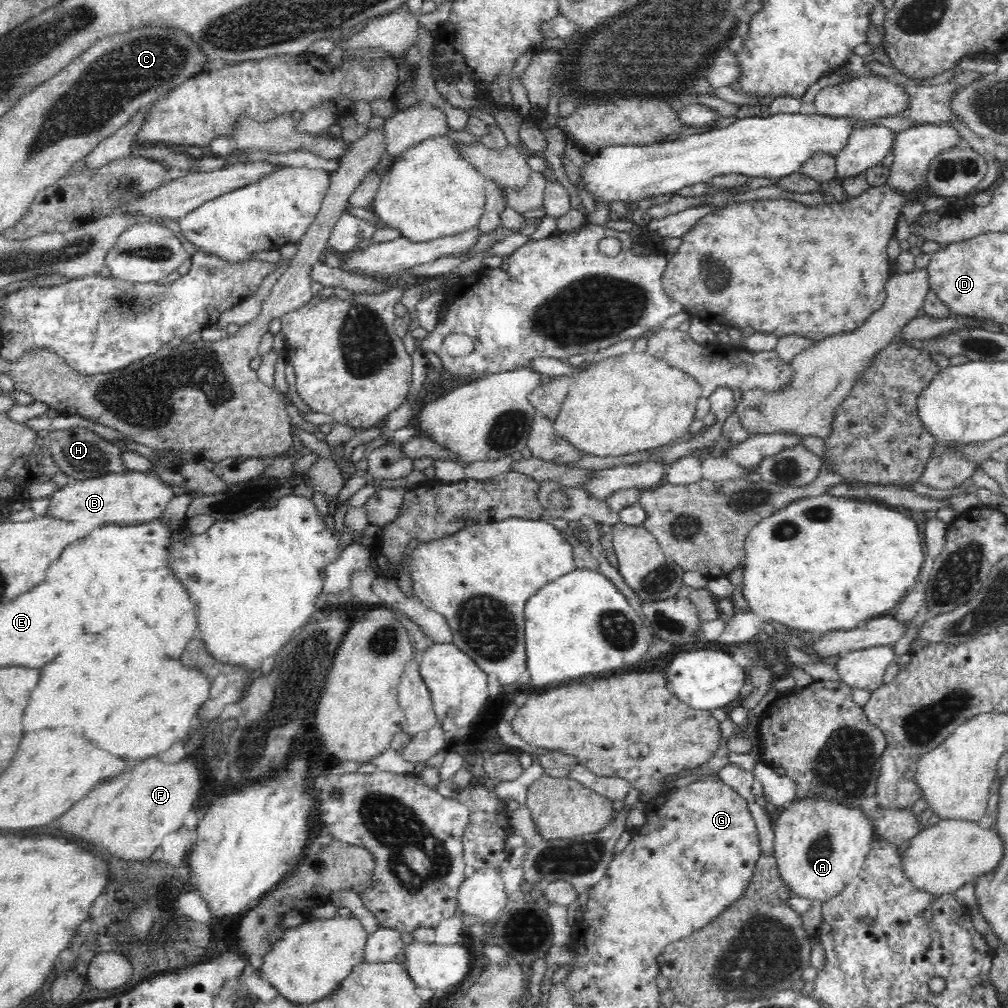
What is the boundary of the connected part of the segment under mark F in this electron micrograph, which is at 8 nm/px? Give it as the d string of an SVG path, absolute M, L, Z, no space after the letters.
M186 755L184 760L174 764L166 764L160 758L148 758L96 786L96 790L58 820L58 828L88 846L92 844L94 848L108 850L120 860L146 860L162 844L162 838L182 826L182 820L192 810L201 788L196 756Z

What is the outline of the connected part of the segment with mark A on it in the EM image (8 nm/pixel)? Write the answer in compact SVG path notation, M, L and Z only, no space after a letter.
M812 791L804 799L788 804L775 823L773 852L780 877L790 885L794 896L822 903L840 894L848 882L860 874L876 840L862 810L826 799L820 791Z

